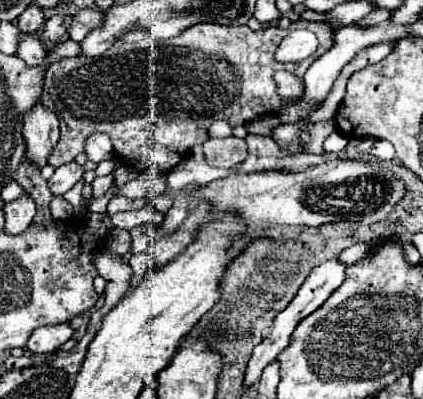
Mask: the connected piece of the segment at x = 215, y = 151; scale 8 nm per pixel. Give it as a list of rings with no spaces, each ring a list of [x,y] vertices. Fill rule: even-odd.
[[[238,137],[208,139],[204,143],[204,155],[206,155],[206,163],[212,165],[212,167],[232,169],[248,157],[246,141],[238,139]]]

